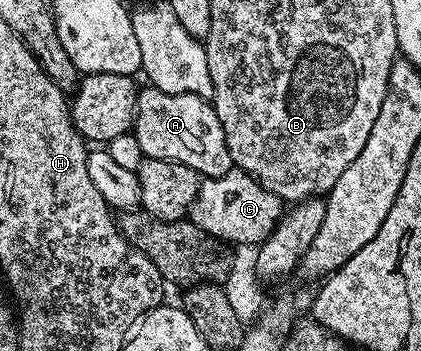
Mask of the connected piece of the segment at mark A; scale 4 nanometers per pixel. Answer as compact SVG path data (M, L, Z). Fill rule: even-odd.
M154 87L139 89L139 102L135 104L135 123L133 132L141 147L144 158L176 161L189 167L200 178L210 179L229 173L232 169L228 143L225 141L221 119L217 119L214 104L208 98L189 95L188 93L163 93Z

